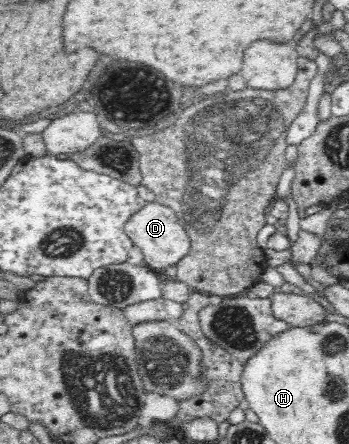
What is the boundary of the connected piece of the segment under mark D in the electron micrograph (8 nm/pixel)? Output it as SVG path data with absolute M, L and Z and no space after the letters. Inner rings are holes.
M157 200L146 202L137 213L134 213L125 222L124 232L143 252L146 266L158 272L165 267L177 265L191 251L191 238L179 223L173 207L159 203Z

